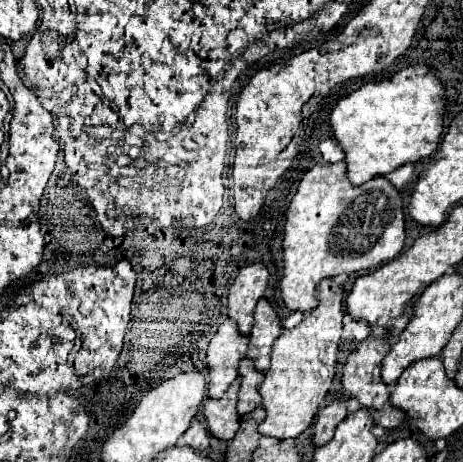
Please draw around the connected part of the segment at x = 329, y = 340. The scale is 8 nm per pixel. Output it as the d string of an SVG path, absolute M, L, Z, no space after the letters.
M325 278L317 288L319 306L309 312L309 316L305 316L299 326L283 330L283 334L273 342L271 368L265 372L265 380L259 386L263 408L267 410L267 418L259 424L261 434L273 436L277 440L297 438L313 424L319 404L327 396L335 376L335 362L345 316L343 294L345 290L341 284L337 284L333 278Z

